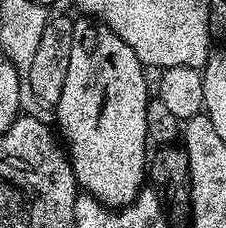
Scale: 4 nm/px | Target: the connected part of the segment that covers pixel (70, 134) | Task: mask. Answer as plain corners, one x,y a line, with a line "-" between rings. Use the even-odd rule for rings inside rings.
81,17
81,20
78,18
73,24
71,62
67,69
63,94
60,95
55,108
55,127
63,140
78,188
84,194
98,199
103,206
116,209
134,203
147,179
145,147
147,148
149,143
147,105
151,98
151,83
145,80
145,64
139,61
135,49
131,49
131,45
127,45
123,37
119,37
110,27
104,25
89,27
88,22
90,23
88,18

